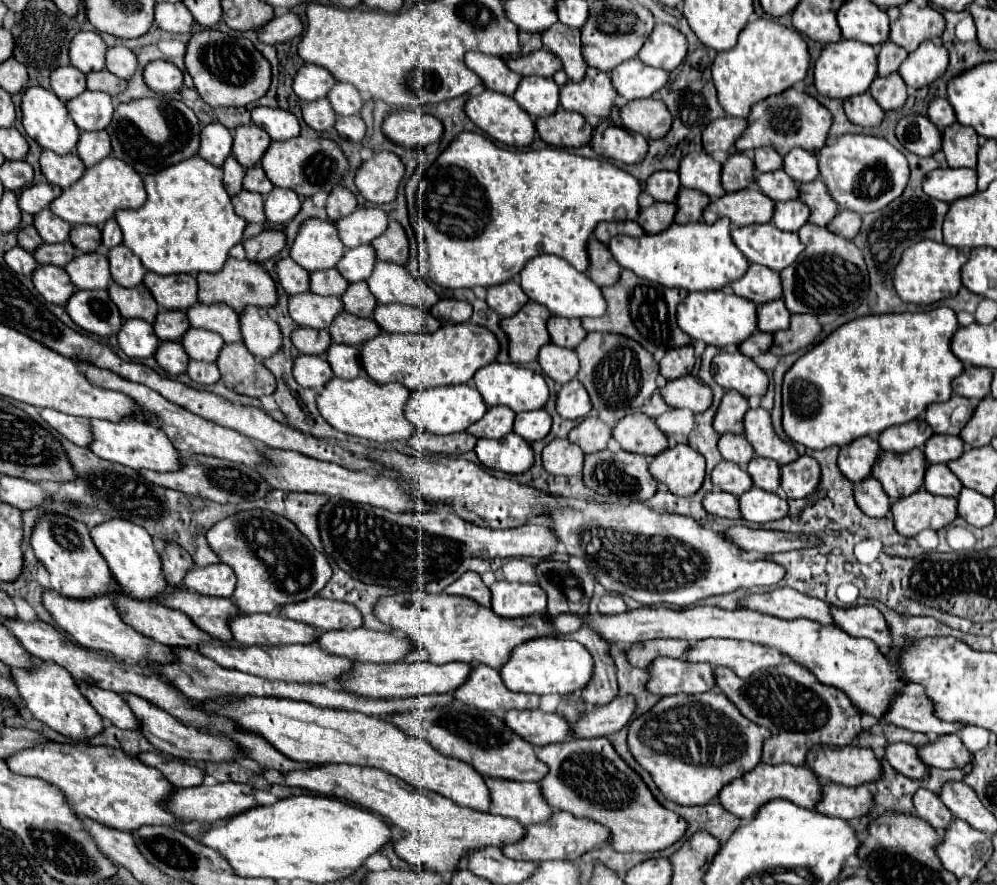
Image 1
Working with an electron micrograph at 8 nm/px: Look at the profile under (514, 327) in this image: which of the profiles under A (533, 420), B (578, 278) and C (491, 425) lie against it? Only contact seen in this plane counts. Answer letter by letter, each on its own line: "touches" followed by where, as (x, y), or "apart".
A: apart
B: touches (543, 306)
C: apart

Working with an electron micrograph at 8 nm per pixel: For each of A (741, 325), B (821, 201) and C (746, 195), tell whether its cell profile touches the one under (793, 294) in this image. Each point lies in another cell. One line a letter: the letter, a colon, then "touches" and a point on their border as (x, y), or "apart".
A: apart
B: touches (817, 225)
C: apart

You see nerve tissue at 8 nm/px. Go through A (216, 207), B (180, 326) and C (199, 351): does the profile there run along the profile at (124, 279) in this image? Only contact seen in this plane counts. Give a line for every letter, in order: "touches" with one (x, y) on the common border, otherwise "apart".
A: touches (136, 255)
B: apart
C: apart

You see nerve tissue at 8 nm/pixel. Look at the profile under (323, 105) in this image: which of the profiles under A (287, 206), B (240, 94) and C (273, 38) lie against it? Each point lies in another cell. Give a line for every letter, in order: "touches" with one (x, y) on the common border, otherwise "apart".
A: apart
B: apart
C: apart

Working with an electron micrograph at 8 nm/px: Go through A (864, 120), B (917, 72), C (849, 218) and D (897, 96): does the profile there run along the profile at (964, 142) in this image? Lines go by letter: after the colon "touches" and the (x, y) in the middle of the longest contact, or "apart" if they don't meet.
A: apart
B: apart
C: apart
D: apart

